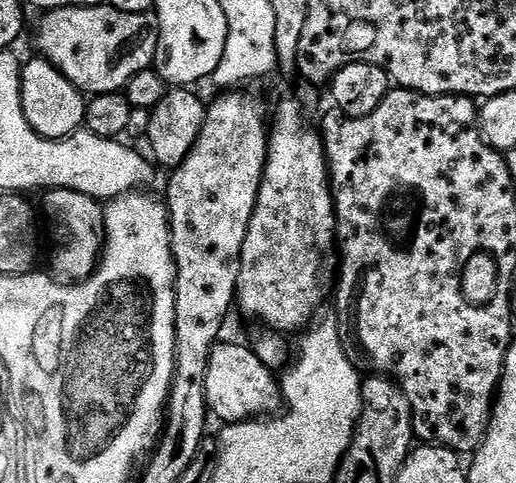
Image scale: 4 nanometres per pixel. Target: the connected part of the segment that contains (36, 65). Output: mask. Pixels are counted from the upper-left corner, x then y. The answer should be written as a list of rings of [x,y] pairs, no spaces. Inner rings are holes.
[[[33,56],[33,61],[25,60],[20,67],[20,103],[26,123],[40,137],[51,141],[61,141],[72,134],[81,132],[84,123],[85,94],[74,83],[53,67],[43,57]]]

